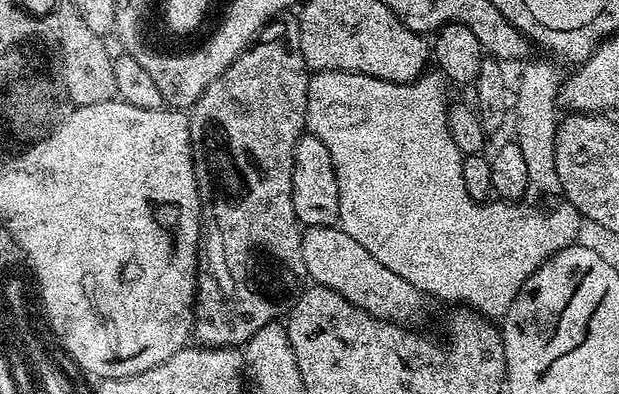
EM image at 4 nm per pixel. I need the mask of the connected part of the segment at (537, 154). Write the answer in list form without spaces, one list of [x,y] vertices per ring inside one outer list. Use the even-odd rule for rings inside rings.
[[[341,71],[312,72],[307,82],[306,128],[317,139],[321,139],[321,143],[325,143],[325,147],[329,147],[329,155],[333,159],[333,167],[337,175],[337,187],[339,188],[338,224],[349,235],[353,235],[353,239],[357,239],[357,243],[361,243],[361,247],[365,247],[365,251],[369,251],[369,255],[373,255],[373,259],[377,259],[377,263],[389,267],[389,271],[401,275],[401,279],[409,279],[409,283],[413,283],[413,287],[420,289],[428,298],[436,297],[439,301],[456,301],[459,304],[456,306],[466,307],[468,310],[478,313],[480,317],[488,319],[502,318],[513,303],[513,299],[517,299],[525,279],[529,279],[529,275],[533,275],[533,271],[537,271],[537,267],[541,267],[541,263],[545,263],[557,251],[561,251],[566,245],[572,244],[578,235],[581,218],[573,207],[573,203],[569,203],[569,199],[563,194],[561,179],[557,179],[555,140],[557,139],[557,131],[561,120],[560,82],[560,74],[527,73],[523,77],[523,82],[519,85],[519,94],[516,97],[514,94],[513,97],[514,104],[515,101],[519,104],[519,136],[517,136],[517,142],[521,147],[522,154],[525,155],[526,166],[529,171],[528,187],[526,187],[523,197],[510,203],[500,199],[491,199],[486,203],[469,203],[465,191],[463,167],[465,155],[457,147],[453,135],[449,132],[447,126],[449,105],[445,91],[445,81],[435,81],[435,71],[418,77],[416,81],[406,81],[405,83],[393,83],[385,79],[366,77],[360,73],[342,73]]]

